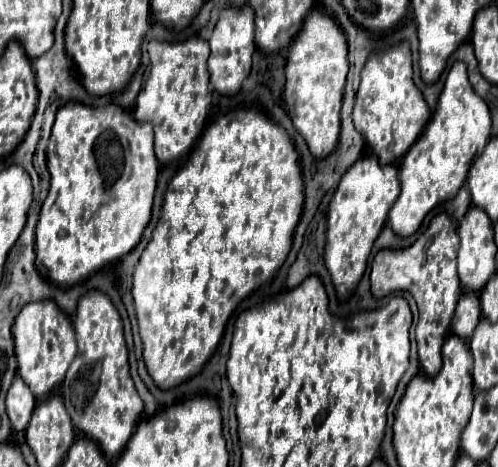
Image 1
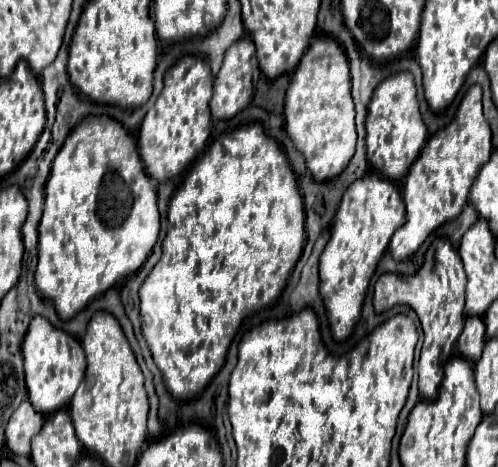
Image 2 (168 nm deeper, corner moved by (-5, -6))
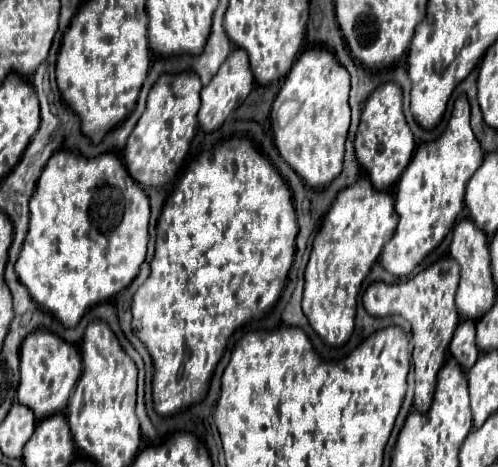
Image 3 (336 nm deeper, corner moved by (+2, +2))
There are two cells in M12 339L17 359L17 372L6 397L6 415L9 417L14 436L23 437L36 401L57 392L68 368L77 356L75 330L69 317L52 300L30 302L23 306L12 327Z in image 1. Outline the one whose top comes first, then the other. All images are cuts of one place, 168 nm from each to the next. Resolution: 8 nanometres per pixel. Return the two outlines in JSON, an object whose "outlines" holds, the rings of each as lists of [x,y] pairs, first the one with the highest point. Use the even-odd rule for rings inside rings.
{"outlines":[[[[31,301],[19,311],[12,327],[12,339],[18,364],[16,375],[22,378],[36,400],[57,392],[78,352],[69,317],[55,301]]],[[[16,375],[6,397],[6,415],[9,417],[14,436],[23,437],[34,413],[36,398],[22,378]]]]}

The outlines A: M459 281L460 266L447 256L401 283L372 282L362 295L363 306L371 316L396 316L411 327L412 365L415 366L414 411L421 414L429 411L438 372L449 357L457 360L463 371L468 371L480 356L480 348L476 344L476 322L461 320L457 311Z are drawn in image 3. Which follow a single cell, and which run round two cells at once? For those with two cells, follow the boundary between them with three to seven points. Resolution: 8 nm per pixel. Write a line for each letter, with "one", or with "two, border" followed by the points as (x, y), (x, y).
A: two, border (461, 320), (449, 341), (447, 348), (449, 356)

